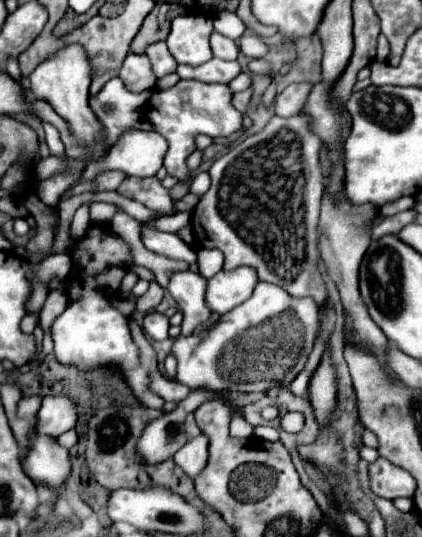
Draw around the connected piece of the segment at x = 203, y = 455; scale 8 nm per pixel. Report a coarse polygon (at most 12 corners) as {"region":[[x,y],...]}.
{"region":[[208,439],[188,441],[174,463],[190,479],[206,467]]}

